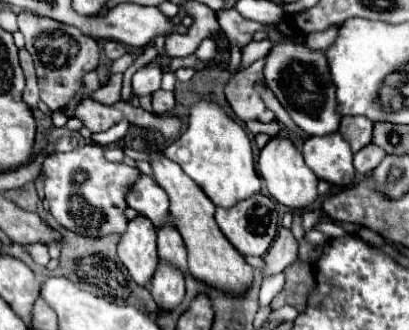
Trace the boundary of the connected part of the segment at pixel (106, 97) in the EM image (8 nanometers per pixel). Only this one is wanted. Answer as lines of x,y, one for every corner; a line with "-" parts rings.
114,74
114,76
110,76
110,82
104,88
92,92
90,98
100,102
100,104
110,106
110,104
116,104
120,100
120,90
122,90
122,74

